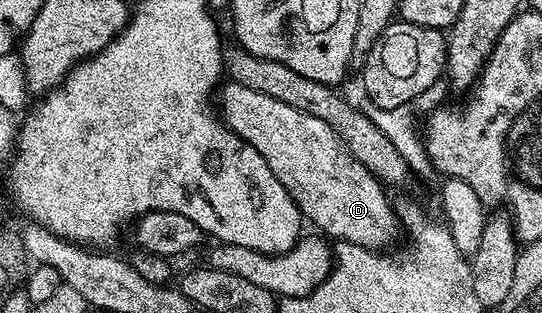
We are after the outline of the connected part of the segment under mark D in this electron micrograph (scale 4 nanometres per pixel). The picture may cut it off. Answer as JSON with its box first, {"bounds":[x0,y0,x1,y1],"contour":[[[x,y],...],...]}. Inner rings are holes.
{"bounds":[221,83,401,251],"contour":[[[231,83],[228,84],[228,86],[228,89],[223,93],[223,113],[221,109],[221,120],[223,124],[226,125],[227,128],[235,130],[235,133],[239,138],[246,141],[247,144],[252,145],[252,147],[255,148],[255,150],[261,155],[261,159],[265,159],[267,161],[267,165],[273,171],[273,175],[280,181],[280,183],[282,183],[283,192],[288,193],[288,195],[295,200],[295,204],[299,207],[300,214],[302,214],[302,216],[306,218],[310,224],[312,221],[312,223],[320,229],[316,229],[320,234],[328,235],[327,233],[332,233],[333,236],[339,237],[335,239],[338,239],[340,242],[349,245],[363,245],[367,249],[374,249],[376,251],[386,250],[386,245],[394,243],[395,236],[399,233],[397,227],[400,229],[401,217],[397,212],[397,209],[395,213],[394,207],[390,205],[391,201],[387,198],[386,193],[388,190],[384,188],[377,178],[371,175],[371,172],[368,171],[368,169],[363,168],[360,161],[355,161],[353,159],[353,155],[347,151],[345,146],[339,144],[337,135],[331,130],[329,123],[315,121],[313,119],[313,115],[301,113],[299,110],[289,107],[288,105],[282,105],[280,101],[275,101],[272,97],[266,97],[265,95],[261,95],[252,89],[245,89],[242,85]]]}

